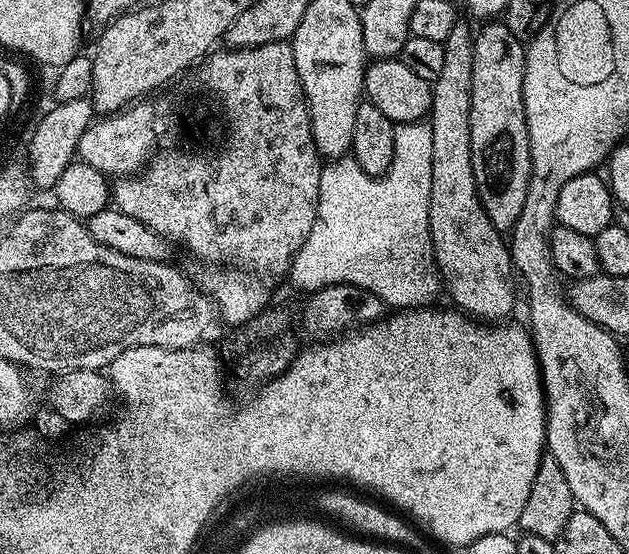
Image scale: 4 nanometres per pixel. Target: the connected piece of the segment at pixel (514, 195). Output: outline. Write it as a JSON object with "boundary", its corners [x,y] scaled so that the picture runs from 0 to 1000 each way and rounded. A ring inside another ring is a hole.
{"boundary":[[[779,32],[771,38],[766,52],[754,58],[754,96],[750,97],[750,314],[757,325],[757,343],[776,394],[793,415],[816,413],[817,403],[827,394],[833,379],[833,361],[839,357],[839,329],[846,307],[846,285],[843,283],[843,251],[839,249],[839,220],[833,206],[833,119],[836,117],[838,81],[808,54],[803,40],[792,32]]]}

